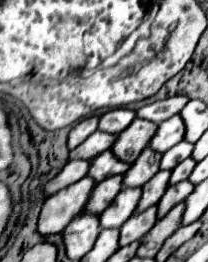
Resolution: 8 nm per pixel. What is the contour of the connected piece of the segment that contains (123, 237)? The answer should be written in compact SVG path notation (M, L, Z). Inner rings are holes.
M146 208L144 212L136 212L132 214L120 228L120 246L126 246L130 242L140 240L154 224L156 224L156 208Z

